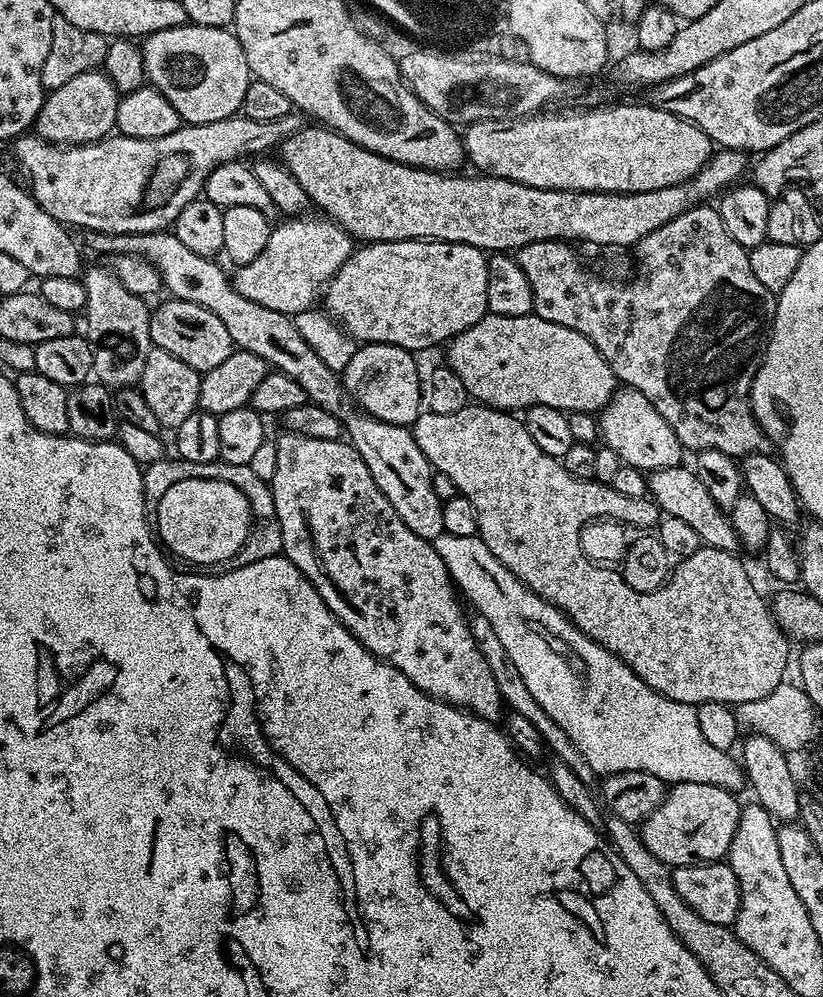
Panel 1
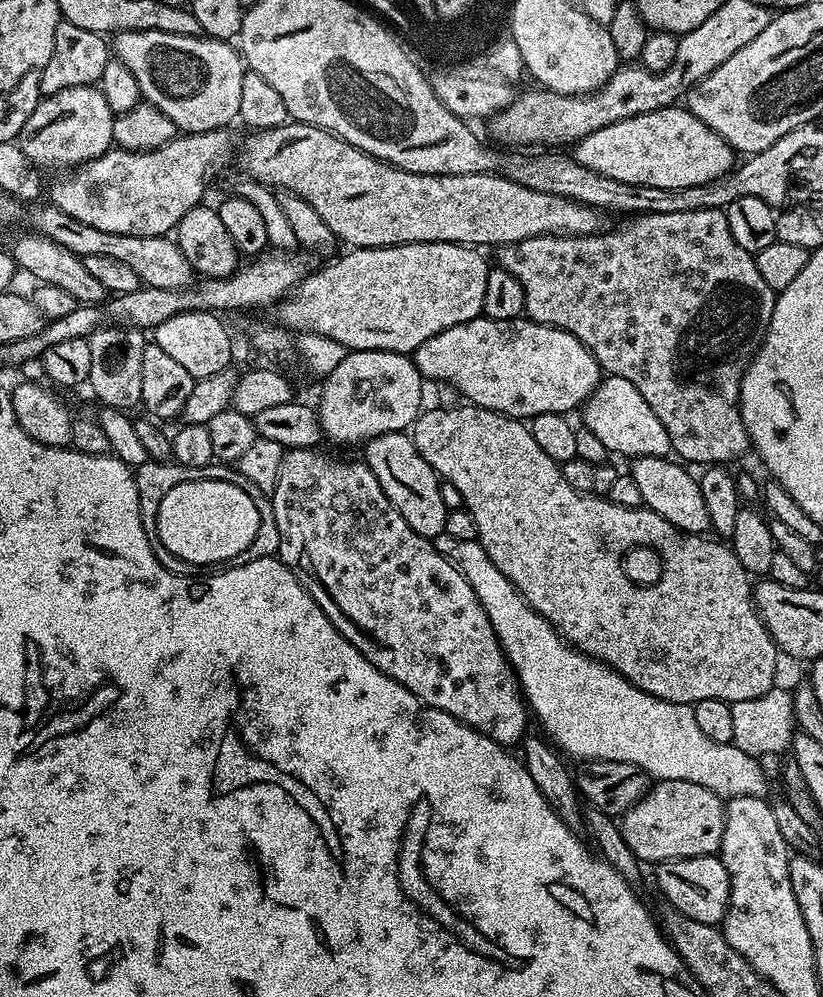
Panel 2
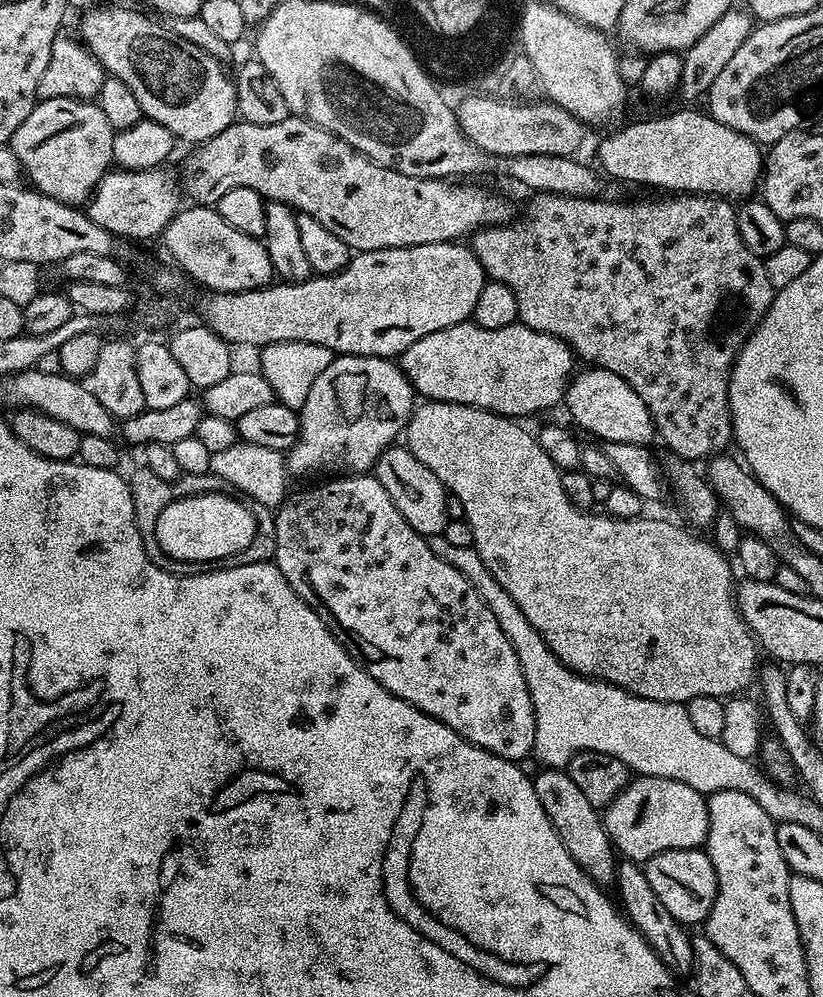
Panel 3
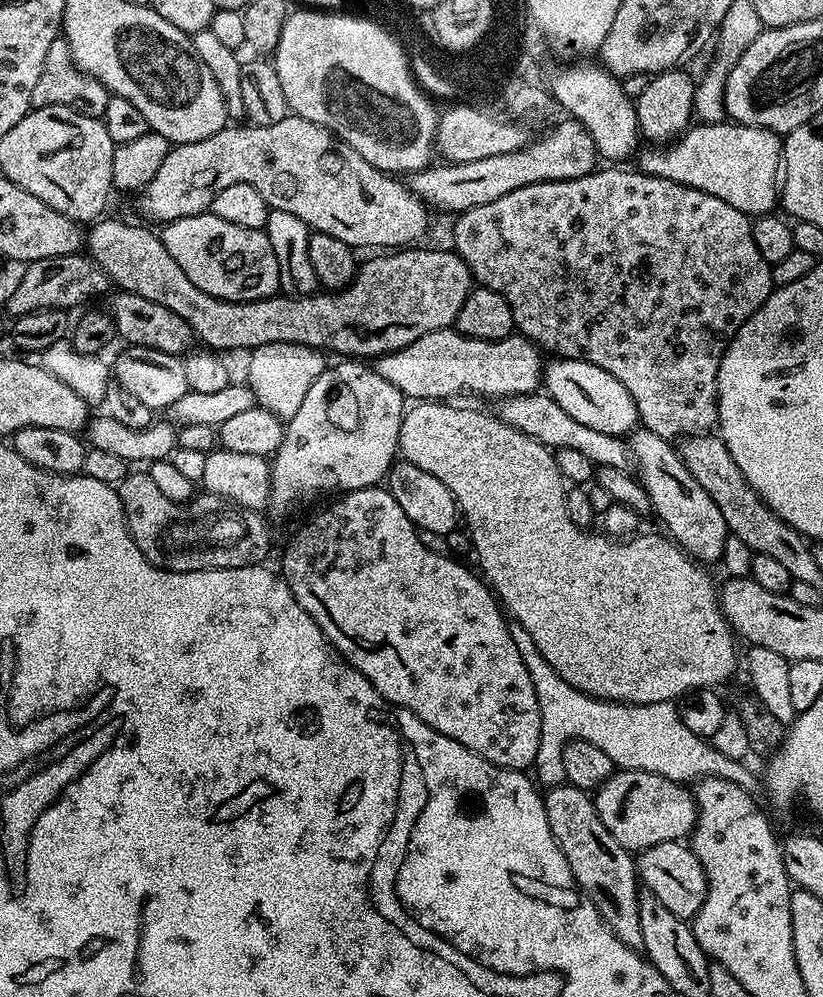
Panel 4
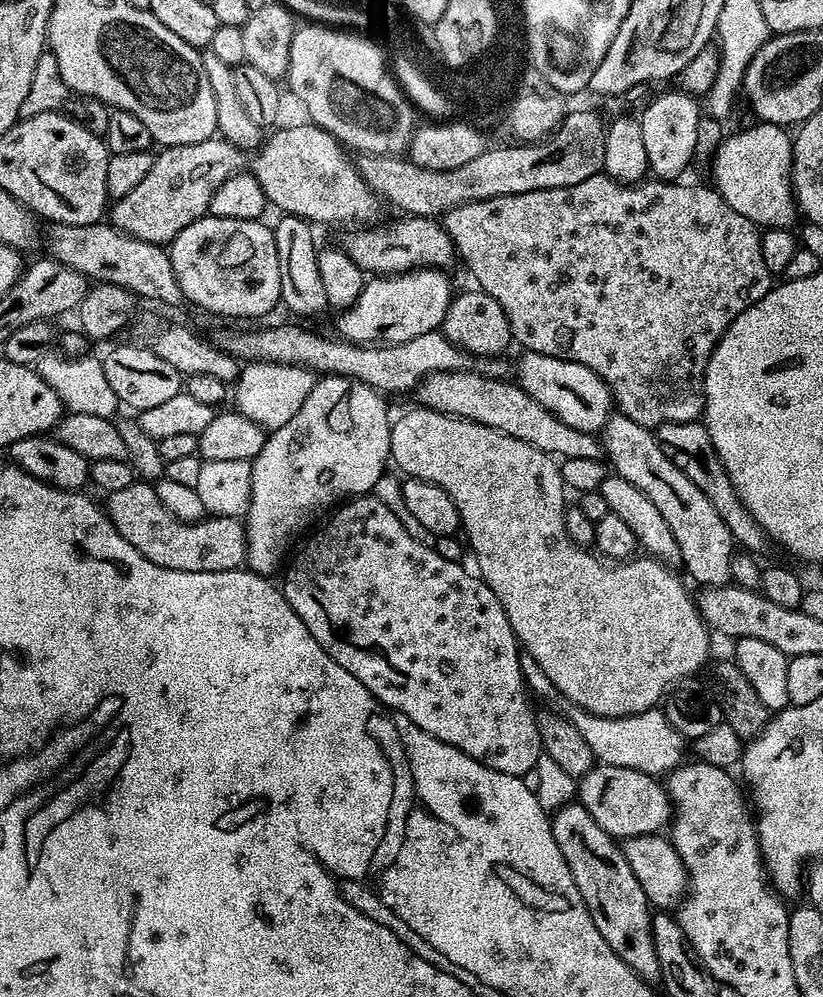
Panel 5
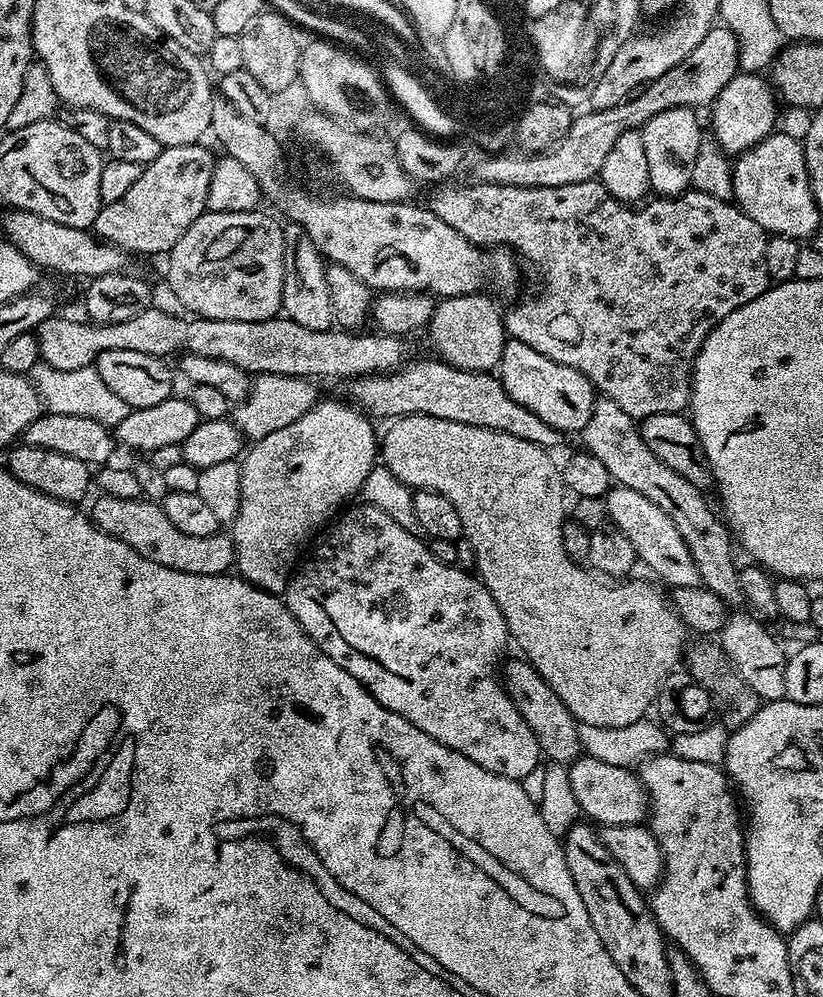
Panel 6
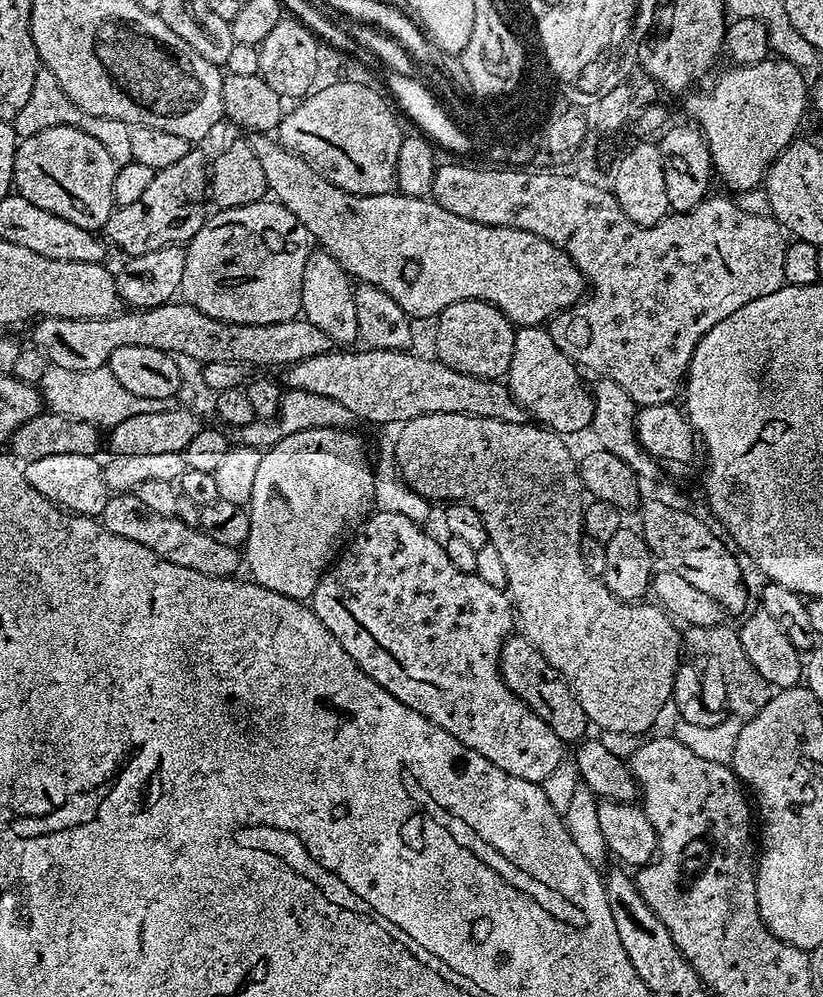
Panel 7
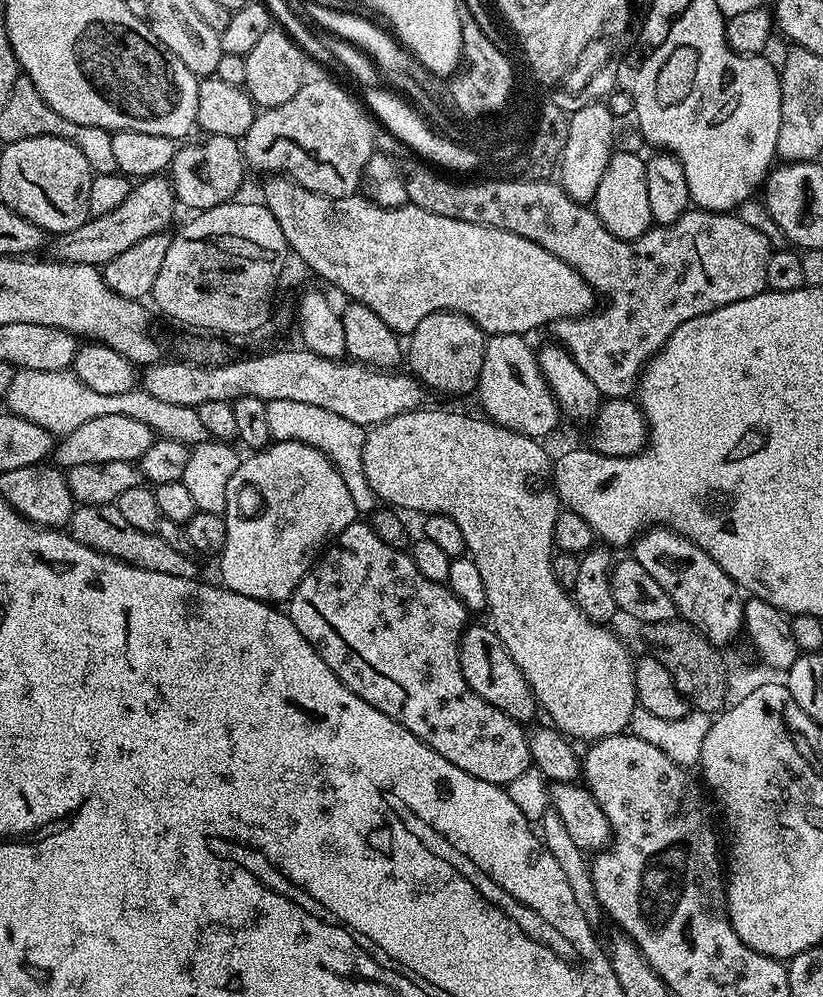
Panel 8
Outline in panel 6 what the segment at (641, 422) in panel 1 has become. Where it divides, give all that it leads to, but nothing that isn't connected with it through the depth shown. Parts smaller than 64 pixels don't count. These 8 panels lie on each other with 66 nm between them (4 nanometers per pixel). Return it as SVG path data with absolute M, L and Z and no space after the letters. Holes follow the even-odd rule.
M508 338L504 341L502 358L498 369L500 385L518 402L518 406L526 406L530 414L536 414L561 434L567 432L583 433L586 422L594 410L598 393L586 376L570 366L562 366L546 354L538 354L538 350L530 350L526 342Z

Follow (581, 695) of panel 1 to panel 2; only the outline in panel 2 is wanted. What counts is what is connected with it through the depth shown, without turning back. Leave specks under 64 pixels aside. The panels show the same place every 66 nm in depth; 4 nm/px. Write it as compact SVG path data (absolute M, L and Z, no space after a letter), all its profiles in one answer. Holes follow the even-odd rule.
M444 532L435 537L434 543L438 554L442 554L442 558L446 558L446 562L450 562L450 566L454 566L454 570L458 570L458 574L462 574L466 582L470 582L470 590L474 590L474 594L482 602L482 610L486 610L486 618L490 618L490 626L494 626L494 634L512 666L512 671L516 674L531 715L535 719L536 716L540 719L547 739L565 757L577 756L577 761L580 762L630 762L656 780L698 782L698 786L706 786L706 790L728 800L739 796L765 795L768 780L760 769L761 761L757 757L743 753L732 743L710 742L710 738L702 734L698 721L694 719L692 705L675 704L646 694L638 690L638 686L631 684L622 674L615 672L610 665L593 660L577 648L573 648L567 640L558 635L553 624L546 622L542 614L538 614L529 606L526 598L522 598L522 594L514 586L514 582L510 582L510 578L506 578L506 574L502 574L502 570L498 570L494 562L490 562L490 554L486 554L479 539L450 538L450 534Z

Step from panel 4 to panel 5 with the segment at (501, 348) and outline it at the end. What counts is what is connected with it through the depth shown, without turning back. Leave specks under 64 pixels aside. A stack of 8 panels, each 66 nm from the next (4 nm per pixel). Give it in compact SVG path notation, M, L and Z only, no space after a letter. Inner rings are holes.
M276 324L273 328L256 328L253 332L228 332L222 347L241 362L265 360L275 364L297 364L317 374L349 376L351 380L360 380L381 394L411 393L430 374L454 372L465 367L465 353L452 345L440 330L418 334L418 338L410 338L410 342L397 344L355 344L329 336L319 336L296 324Z

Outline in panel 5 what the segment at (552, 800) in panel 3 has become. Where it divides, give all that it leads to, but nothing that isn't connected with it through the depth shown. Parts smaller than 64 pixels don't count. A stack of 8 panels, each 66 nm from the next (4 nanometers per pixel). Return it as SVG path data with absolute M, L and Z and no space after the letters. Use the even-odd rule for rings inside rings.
M578 802L557 808L550 819L554 842L558 842L558 850L562 850L566 866L570 866L574 886L578 886L578 894L582 894L582 902L586 902L586 910L590 910L590 918L594 918L594 926L598 926L598 934L602 934L606 946L643 980L659 981L658 954L652 937L654 912L642 886L638 886L638 878L634 878L634 870L630 870L630 862L626 862L623 847Z

